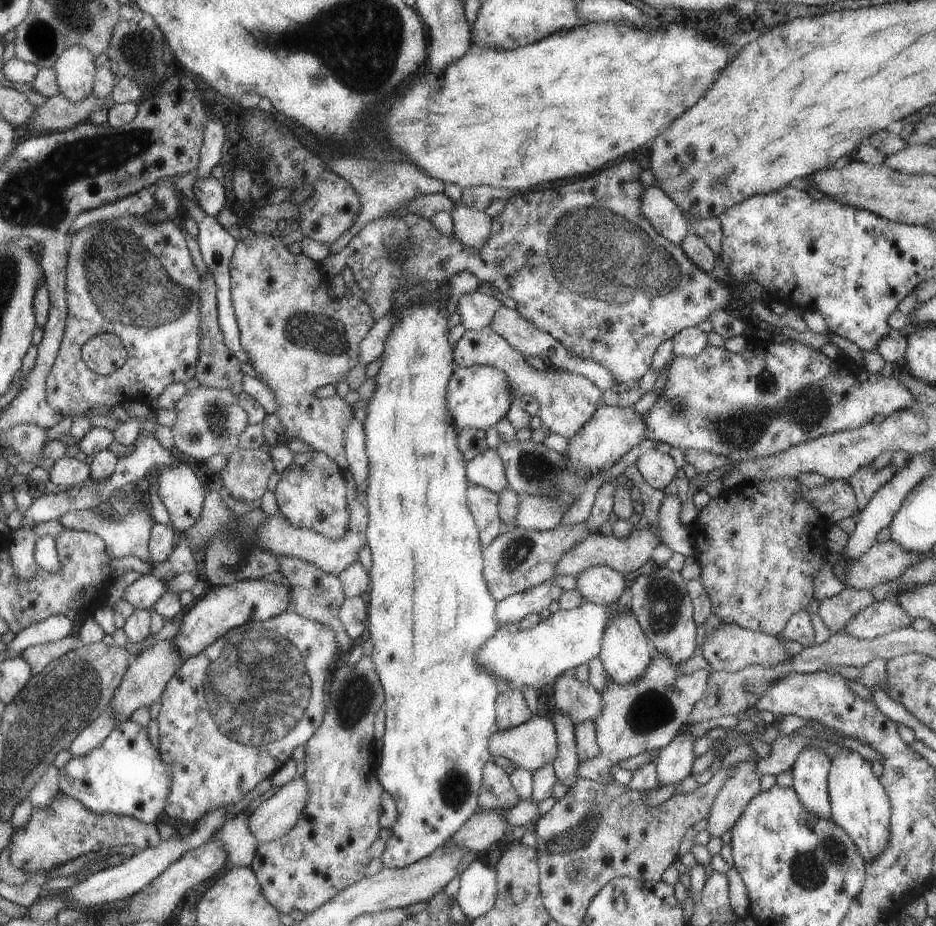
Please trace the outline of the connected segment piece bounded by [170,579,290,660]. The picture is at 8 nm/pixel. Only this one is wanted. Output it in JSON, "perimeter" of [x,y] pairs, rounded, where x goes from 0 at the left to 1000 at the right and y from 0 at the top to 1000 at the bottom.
{"perimeter":[[[263,625],[246,632],[229,634],[218,646],[212,648],[192,671],[190,685],[182,691],[197,713],[217,704],[224,695],[240,687],[248,678],[269,671],[282,671],[310,658],[310,636],[286,626]]]}

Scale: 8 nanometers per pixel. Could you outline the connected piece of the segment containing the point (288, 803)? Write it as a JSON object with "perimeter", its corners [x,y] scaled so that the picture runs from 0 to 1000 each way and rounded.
{"perimeter":[[[316,839],[301,849],[291,862],[276,869],[265,883],[265,894],[276,911],[308,902],[315,894],[328,865],[328,844],[324,839]]]}

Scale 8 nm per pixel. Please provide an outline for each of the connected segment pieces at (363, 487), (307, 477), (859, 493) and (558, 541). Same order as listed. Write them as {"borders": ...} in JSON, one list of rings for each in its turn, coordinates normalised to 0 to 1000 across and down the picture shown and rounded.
{"borders":[[[[379,450],[374,454],[371,465],[368,467],[371,472],[371,495],[374,501],[373,508],[379,515],[381,531],[389,537],[393,529],[393,512],[395,512],[395,497],[391,490],[391,467],[388,456]]],[[[340,487],[325,503],[310,501],[301,510],[301,517],[294,529],[299,553],[318,570],[331,570],[346,579],[353,579],[353,583],[363,583],[374,562],[368,510],[357,497]]],[[[929,502],[921,503],[913,512],[910,512],[905,521],[915,536],[918,552],[923,551],[940,527],[947,525],[947,521],[950,521],[955,514],[955,508],[949,502],[938,510],[932,510]]],[[[624,564],[593,569],[588,573],[571,573],[550,568],[540,570],[534,579],[516,592],[517,623],[520,624],[526,646],[535,650],[547,641],[565,637],[593,622],[594,609],[600,598],[611,594],[628,577],[631,575]]]]}

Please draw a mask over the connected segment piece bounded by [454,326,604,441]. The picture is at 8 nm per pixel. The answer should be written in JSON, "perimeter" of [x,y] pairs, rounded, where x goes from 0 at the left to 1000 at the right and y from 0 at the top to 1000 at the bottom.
{"perimeter":[[[524,352],[518,354],[513,354],[513,356],[500,356],[498,360],[489,367],[487,371],[486,387],[487,394],[491,396],[502,396],[509,395],[528,395],[538,402],[542,406],[543,417],[545,418],[545,423],[549,429],[551,424],[554,427],[567,427],[574,432],[577,432],[577,452],[580,457],[580,462],[585,463],[588,468],[596,469],[603,472],[606,476],[609,476],[612,470],[628,456],[635,449],[635,445],[643,436],[643,428],[645,422],[641,422],[637,415],[634,415],[628,408],[624,406],[613,404],[611,402],[599,401],[595,398],[587,397],[582,401],[573,401],[568,395],[561,391],[561,386],[549,378],[538,365],[529,361]]]}

